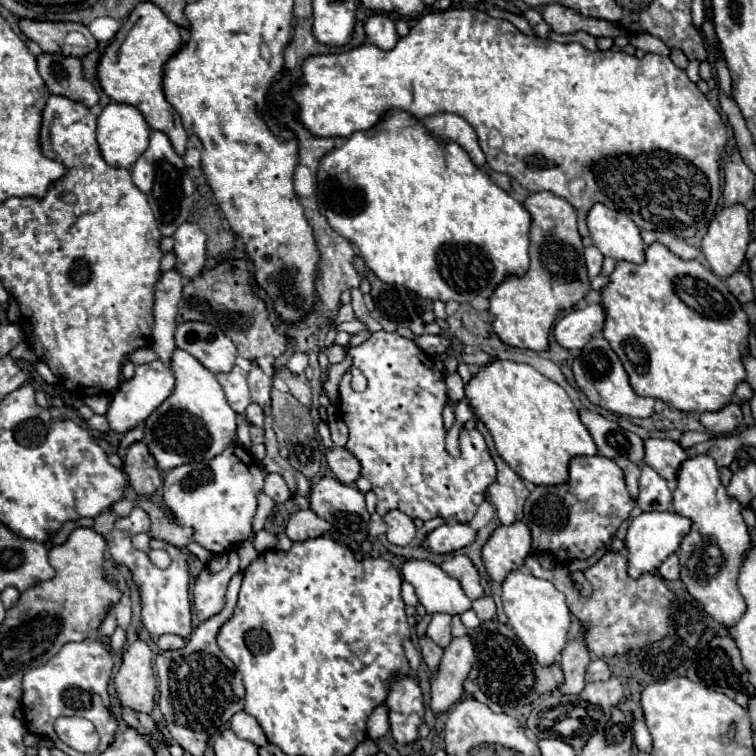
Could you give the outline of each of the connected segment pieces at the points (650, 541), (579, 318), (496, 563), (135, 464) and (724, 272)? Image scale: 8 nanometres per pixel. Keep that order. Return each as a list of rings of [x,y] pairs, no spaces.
[[[642,512],[638,514],[626,530],[626,552],[628,552],[628,576],[638,578],[642,574],[654,572],[672,552],[678,550],[682,536],[688,532],[692,522],[674,512]]]
[[[590,304],[586,308],[578,308],[568,312],[564,318],[560,318],[552,334],[556,342],[566,350],[580,350],[594,332],[600,332],[604,324],[604,308],[600,304]]]
[[[512,522],[510,526],[498,526],[492,536],[486,540],[486,544],[482,546],[482,560],[486,566],[486,572],[490,574],[492,580],[502,582],[504,576],[516,568],[520,568],[524,564],[524,558],[530,554],[530,546],[532,546],[532,538],[528,532],[528,526],[524,522]]]
[[[134,442],[128,448],[124,456],[124,472],[128,474],[130,486],[140,496],[152,496],[162,486],[156,460],[144,442]]]
[[[738,204],[720,210],[702,240],[702,252],[710,270],[720,278],[732,276],[744,260],[748,240],[750,228],[746,208]]]

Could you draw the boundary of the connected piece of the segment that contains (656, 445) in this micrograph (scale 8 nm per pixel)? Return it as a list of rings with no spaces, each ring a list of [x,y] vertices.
[[[646,438],[644,440],[644,458],[642,464],[654,468],[662,478],[668,482],[676,482],[676,472],[686,460],[686,450],[678,446],[678,442],[664,440],[664,438]]]

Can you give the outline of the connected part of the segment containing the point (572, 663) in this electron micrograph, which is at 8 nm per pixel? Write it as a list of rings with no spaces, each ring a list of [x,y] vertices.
[[[582,638],[572,640],[566,644],[562,658],[560,658],[560,666],[564,670],[564,682],[560,684],[558,692],[562,694],[576,694],[582,692],[584,688],[584,670],[590,662],[590,652],[584,644]]]

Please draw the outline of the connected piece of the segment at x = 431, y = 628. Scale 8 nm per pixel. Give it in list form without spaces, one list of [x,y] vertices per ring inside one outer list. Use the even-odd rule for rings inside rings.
[[[438,612],[432,616],[432,622],[428,624],[428,636],[442,648],[446,648],[452,640],[452,634],[450,634],[450,614],[444,614],[444,612]]]

